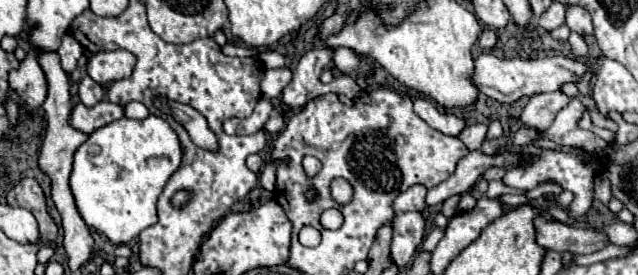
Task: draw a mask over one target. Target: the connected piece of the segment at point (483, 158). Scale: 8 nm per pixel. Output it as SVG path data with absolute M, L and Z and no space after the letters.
M470 151L468 155L464 155L458 165L456 165L456 171L446 179L442 181L440 185L432 187L426 195L426 205L432 207L432 205L438 205L442 203L444 199L452 197L452 195L460 195L464 191L468 191L476 179L480 177L480 173L488 167L496 167L496 165L504 165L506 169L512 169L512 165L518 165L518 163L526 163L528 159L526 157L520 157L520 155L510 155L510 153L502 153L502 155L482 155L480 151Z

